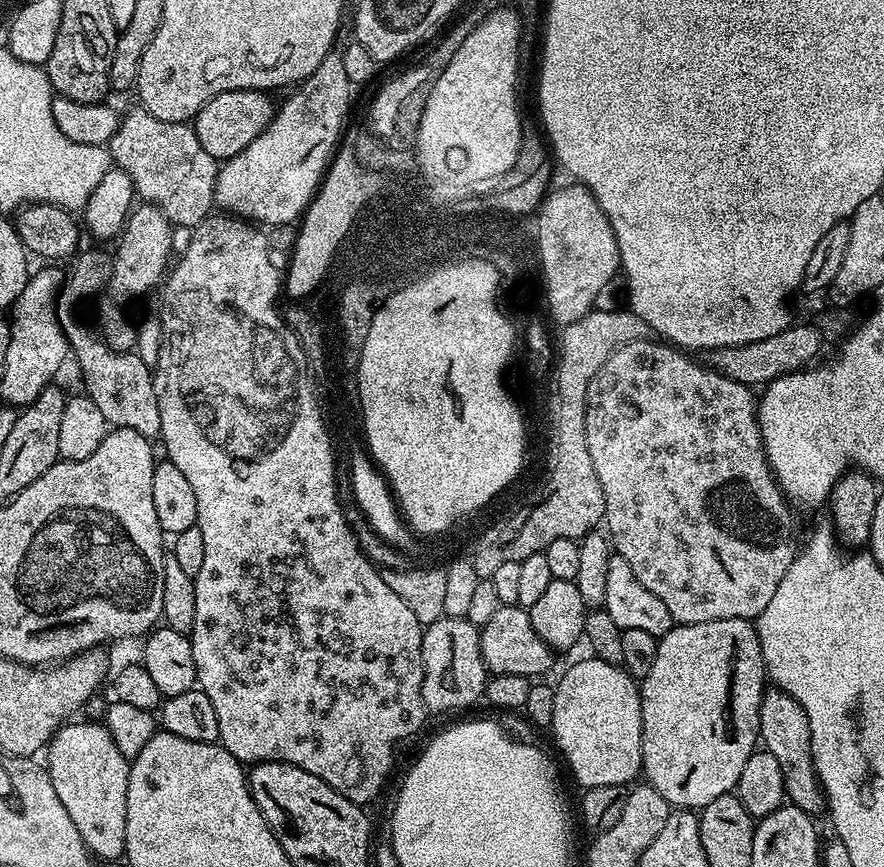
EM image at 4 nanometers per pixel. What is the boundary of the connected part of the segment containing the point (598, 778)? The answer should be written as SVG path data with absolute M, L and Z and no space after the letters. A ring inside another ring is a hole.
M587 659L570 665L561 674L560 685L555 685L551 735L556 735L556 744L581 789L631 785L642 772L642 706L637 681L619 664Z

